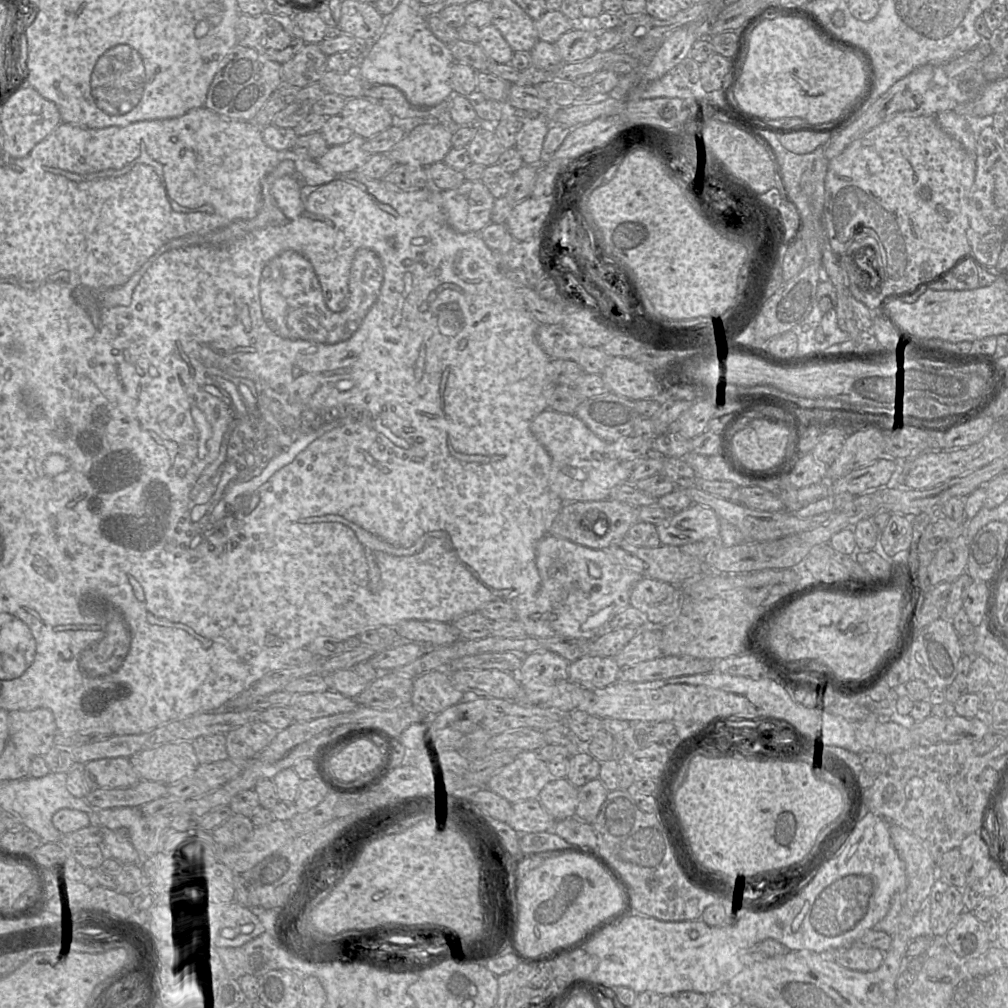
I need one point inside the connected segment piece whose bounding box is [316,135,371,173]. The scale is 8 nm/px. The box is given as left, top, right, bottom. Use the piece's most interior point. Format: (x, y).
(348, 157)

